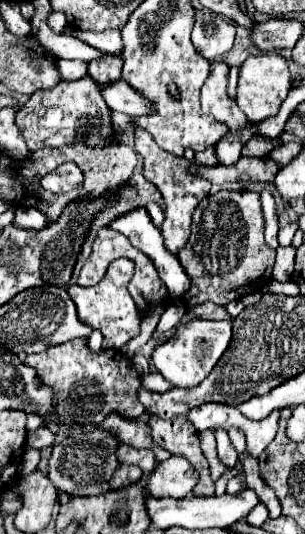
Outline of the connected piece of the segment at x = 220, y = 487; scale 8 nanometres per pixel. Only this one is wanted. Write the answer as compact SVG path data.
M238 460L234 467L229 468L217 481L215 481L215 496L221 496L226 493L227 482L235 477L241 468L241 462Z

